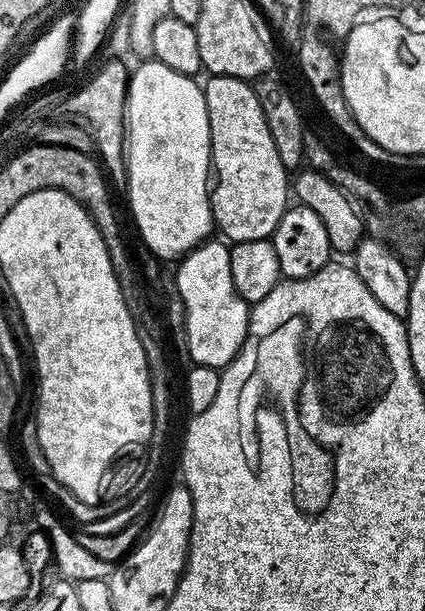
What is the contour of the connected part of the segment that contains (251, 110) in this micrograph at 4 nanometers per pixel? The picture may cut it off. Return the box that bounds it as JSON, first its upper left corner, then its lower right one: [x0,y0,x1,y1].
[203,74,289,243]

